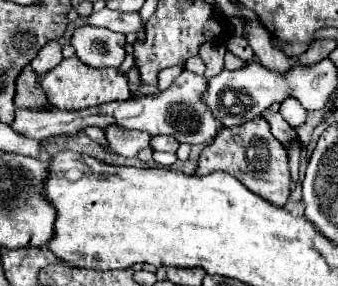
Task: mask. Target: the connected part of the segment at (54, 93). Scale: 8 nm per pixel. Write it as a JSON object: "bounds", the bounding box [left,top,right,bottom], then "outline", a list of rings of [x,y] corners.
{"bounds":[39,57,131,111],"outline":[[[77,57],[63,59],[55,69],[45,73],[39,83],[47,95],[47,101],[53,107],[65,109],[65,111],[87,109],[87,107],[103,105],[103,103],[111,103],[111,101],[125,101],[131,97],[127,77],[119,75],[117,69],[91,69],[91,67],[83,65]]]}

